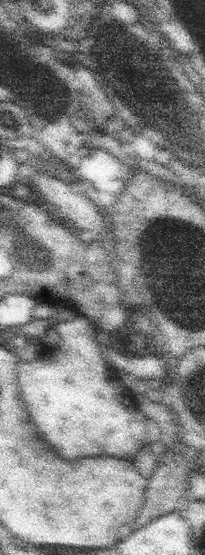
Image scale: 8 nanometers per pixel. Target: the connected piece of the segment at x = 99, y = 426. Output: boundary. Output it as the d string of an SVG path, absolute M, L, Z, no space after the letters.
M81 314L57 324L51 334L53 348L45 348L37 360L19 360L17 380L21 396L39 434L63 460L95 456L133 462L141 446L153 442L155 434L149 430L147 416L123 404L123 398L117 394L115 388L123 390L125 386L117 378L109 378L111 372L95 342L97 332L93 322Z

